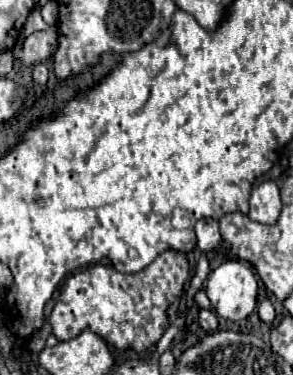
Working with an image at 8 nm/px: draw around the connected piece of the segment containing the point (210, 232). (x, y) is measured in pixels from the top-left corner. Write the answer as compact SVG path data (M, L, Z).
M199 219L195 225L195 231L197 231L197 247L201 251L207 251L221 241L219 223L215 219Z

